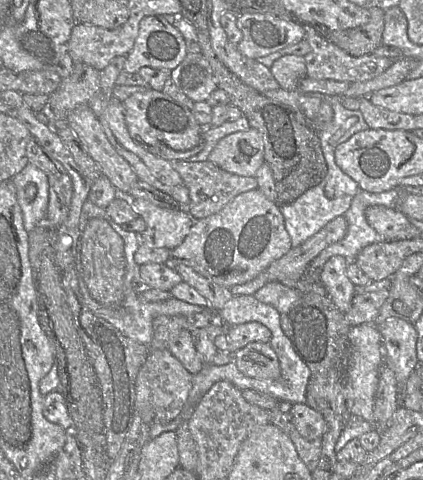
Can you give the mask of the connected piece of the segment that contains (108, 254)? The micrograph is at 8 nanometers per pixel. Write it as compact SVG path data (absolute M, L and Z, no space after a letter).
M87 199L81 209L78 229L75 262L81 296L96 316L105 319L124 336L148 346L153 339L155 317L188 317L207 309L176 298L159 302L142 301L132 287L134 278L139 276L140 266L136 264L134 255L140 246L141 234L123 230L112 220L105 208Z

